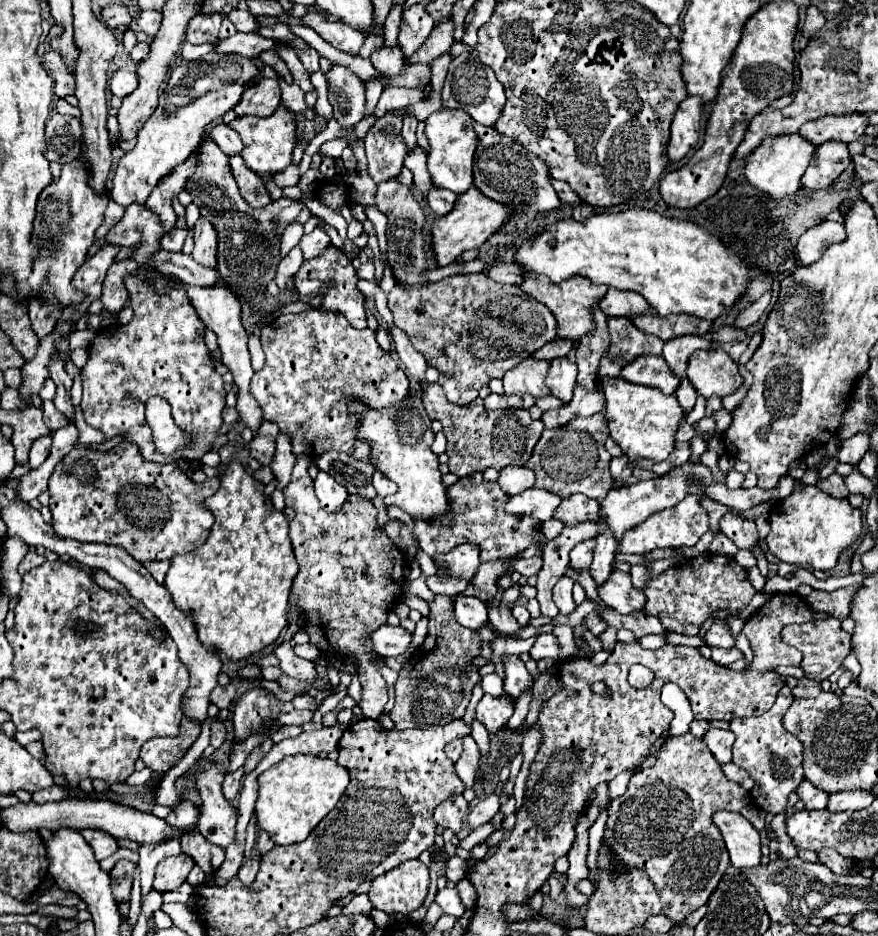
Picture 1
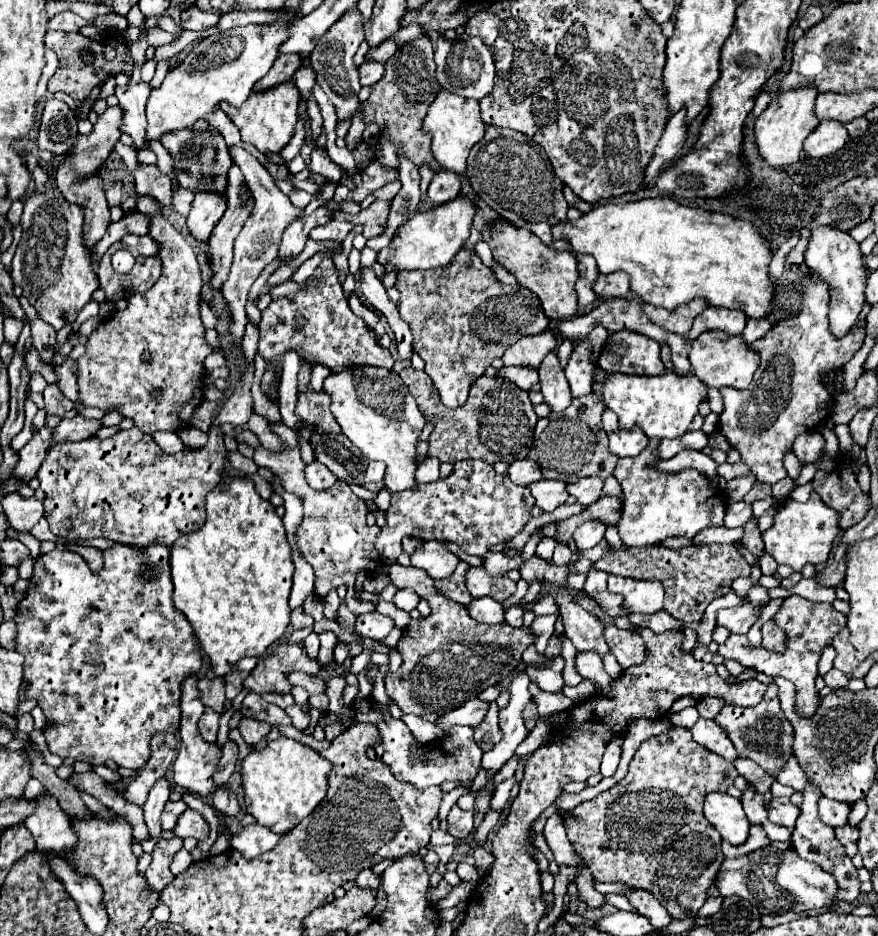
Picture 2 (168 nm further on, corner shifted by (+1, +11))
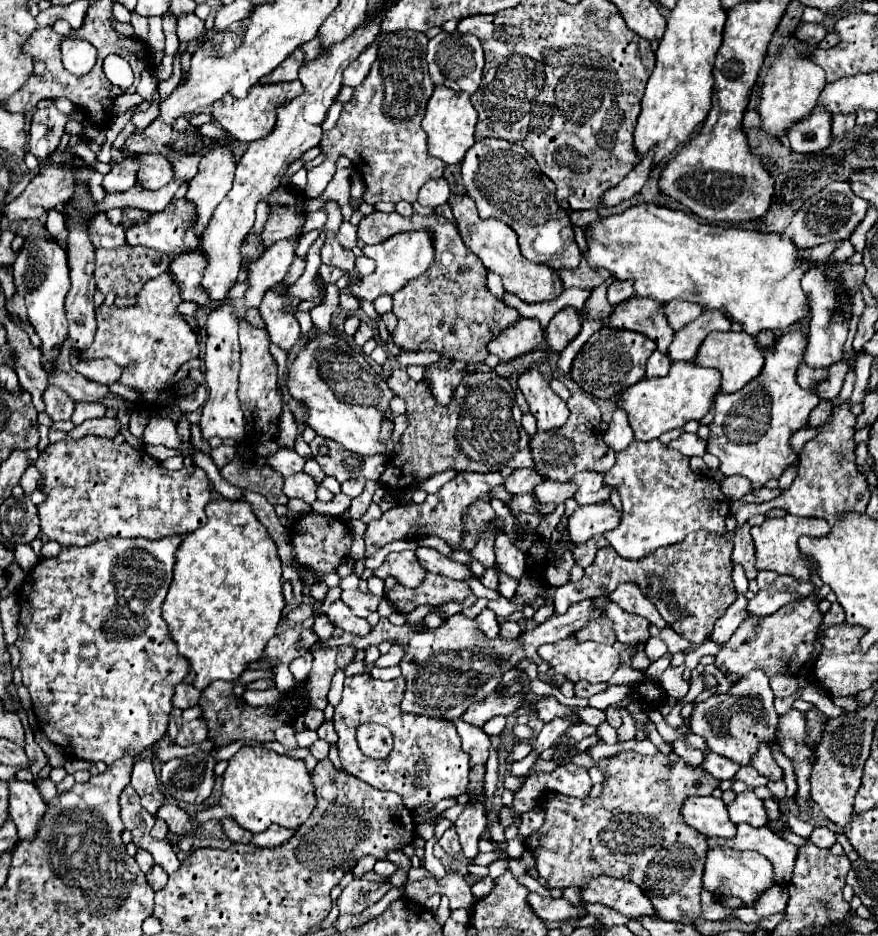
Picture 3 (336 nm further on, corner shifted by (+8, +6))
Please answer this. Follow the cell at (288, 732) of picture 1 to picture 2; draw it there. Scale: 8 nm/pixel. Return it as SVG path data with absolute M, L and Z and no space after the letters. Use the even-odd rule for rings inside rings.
M293 704L293 706L285 708L285 712L291 716L291 722L297 730L305 730L309 726L309 714L299 704Z

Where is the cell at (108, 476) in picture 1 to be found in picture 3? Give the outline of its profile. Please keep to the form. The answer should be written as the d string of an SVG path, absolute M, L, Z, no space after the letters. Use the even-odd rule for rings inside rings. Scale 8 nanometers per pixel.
M84 437L76 441L64 439L58 443L50 443L44 451L40 451L40 457L34 465L42 477L40 491L46 495L44 503L38 505L42 533L48 535L48 539L60 543L62 547L82 547L94 543L96 539L110 537L182 537L206 523L204 505L212 497L212 487L206 471L200 467L184 467L180 471L164 469L160 461L150 457L146 451L132 447L128 441L116 445L112 439L100 437Z

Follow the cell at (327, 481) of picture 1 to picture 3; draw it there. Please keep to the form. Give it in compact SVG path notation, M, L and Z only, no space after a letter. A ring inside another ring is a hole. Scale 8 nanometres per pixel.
M300 471L298 475L290 475L284 481L284 495L288 499L298 497L304 503L314 503L316 501L316 489L318 489L318 483L314 481L314 477L310 477L304 471Z

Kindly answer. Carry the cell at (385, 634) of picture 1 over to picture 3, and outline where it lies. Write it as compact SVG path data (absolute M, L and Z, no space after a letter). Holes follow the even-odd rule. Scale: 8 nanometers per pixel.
M336 601L334 605L330 605L330 609L326 611L326 615L334 623L334 627L338 627L338 629L342 629L346 633L364 637L364 635L368 635L372 631L372 627L368 625L368 621L352 615L352 611L348 609L348 605L344 605L342 601Z

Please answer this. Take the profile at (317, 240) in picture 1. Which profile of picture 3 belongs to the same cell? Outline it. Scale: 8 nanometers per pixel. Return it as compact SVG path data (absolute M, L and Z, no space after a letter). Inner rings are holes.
M342 221L340 231L336 231L336 239L340 239L344 249L354 249L356 247L356 227L348 221Z

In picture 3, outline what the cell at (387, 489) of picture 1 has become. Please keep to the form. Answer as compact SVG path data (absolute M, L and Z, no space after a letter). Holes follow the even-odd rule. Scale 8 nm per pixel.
M348 479L342 483L342 493L350 495L350 497L358 497L364 491L366 481L364 479Z

